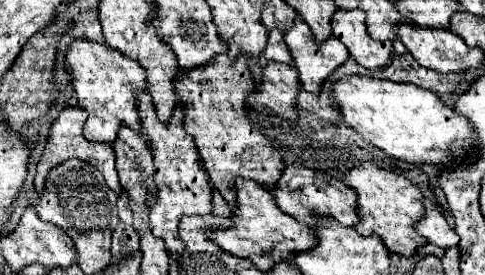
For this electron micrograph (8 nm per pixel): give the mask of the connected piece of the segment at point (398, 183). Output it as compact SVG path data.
M361 163L355 169L347 171L345 183L357 191L359 197L359 215L361 221L357 223L357 231L361 235L379 235L391 253L413 257L419 253L421 247L425 247L429 241L423 239L415 231L415 223L423 219L425 207L423 207L423 193L403 175L395 171L379 169L375 163Z

